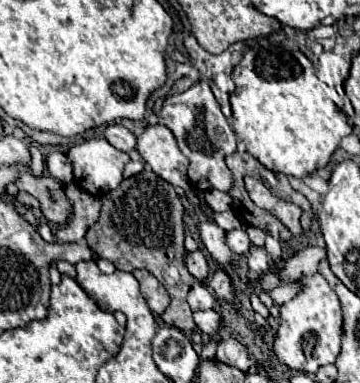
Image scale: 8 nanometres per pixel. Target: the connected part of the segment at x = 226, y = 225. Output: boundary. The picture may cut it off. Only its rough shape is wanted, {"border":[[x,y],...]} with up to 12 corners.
{"border":[[201,209],[209,219],[213,219],[221,229],[233,231],[245,227],[233,211],[209,215]]}

